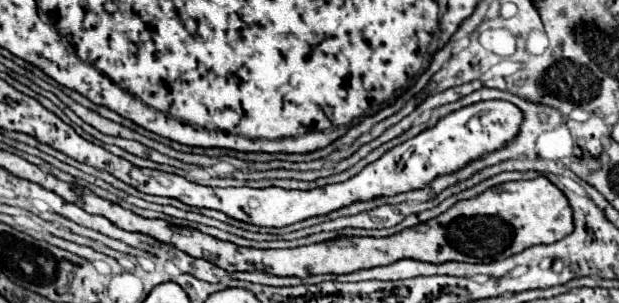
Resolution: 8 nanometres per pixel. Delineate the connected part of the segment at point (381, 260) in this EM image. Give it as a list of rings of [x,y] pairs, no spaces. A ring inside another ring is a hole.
[[[545,176],[519,182],[503,182],[485,190],[483,194],[461,200],[453,204],[447,212],[427,222],[421,222],[413,228],[401,230],[387,238],[335,238],[287,250],[257,250],[241,248],[231,242],[217,240],[209,234],[203,234],[193,228],[181,228],[169,224],[167,220],[147,220],[131,210],[125,210],[109,200],[95,196],[89,190],[89,214],[99,214],[111,220],[115,226],[127,232],[147,234],[163,244],[171,244],[193,258],[203,258],[227,272],[265,272],[275,276],[297,276],[305,278],[311,274],[345,274],[363,268],[387,266],[403,258],[413,258],[421,262],[441,264],[441,262],[493,262],[503,260],[513,254],[523,252],[535,244],[553,244],[563,236],[573,232],[573,214],[565,194],[551,184]]]

